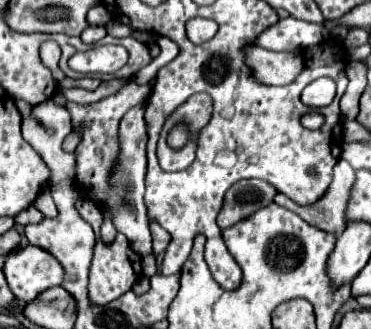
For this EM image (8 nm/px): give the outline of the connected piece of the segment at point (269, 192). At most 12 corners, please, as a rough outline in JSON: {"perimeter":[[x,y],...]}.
{"perimeter":[[240,180],[224,196],[218,226],[228,228],[268,206],[276,188]]}

